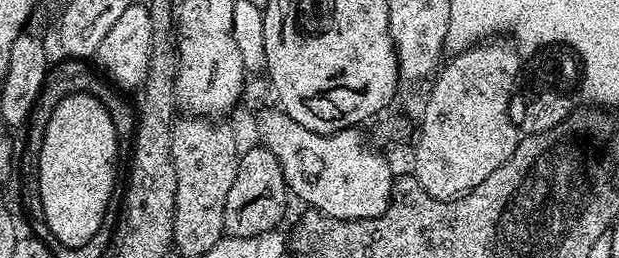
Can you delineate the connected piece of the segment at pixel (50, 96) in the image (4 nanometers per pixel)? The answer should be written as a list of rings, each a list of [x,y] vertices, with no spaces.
[[[66,57],[65,62],[61,62],[57,67],[55,65],[48,71],[45,83],[42,84],[41,94],[37,98],[37,102],[33,106],[33,110],[29,114],[27,131],[29,135],[25,138],[25,151],[20,151],[19,162],[21,158],[21,202],[25,205],[25,214],[30,227],[45,221],[43,216],[43,208],[41,207],[41,197],[39,196],[39,188],[37,187],[37,161],[39,160],[39,148],[41,141],[45,135],[45,121],[49,119],[49,114],[55,108],[55,104],[59,104],[59,100],[66,98],[68,94],[91,93],[96,98],[103,99],[106,106],[109,107],[109,115],[115,124],[115,128],[119,132],[127,132],[126,135],[132,136],[137,133],[137,111],[134,103],[128,102],[126,95],[121,92],[114,92],[115,87],[108,77],[102,76],[100,73],[93,74],[94,67],[88,61],[80,58]]]

